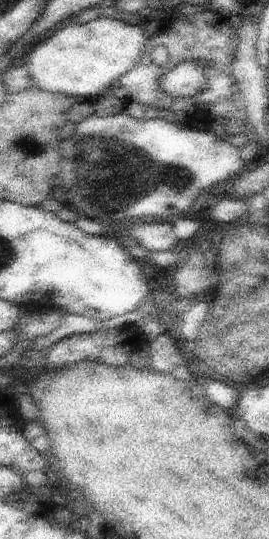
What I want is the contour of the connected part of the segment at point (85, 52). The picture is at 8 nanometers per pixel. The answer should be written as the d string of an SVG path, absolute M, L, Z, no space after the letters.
M103 16L87 23L77 23L71 18L26 54L28 58L25 67L30 73L31 84L79 100L88 100L90 95L102 94L109 86L117 85L117 80L136 66L148 40L146 30L148 28L141 24L130 25Z

